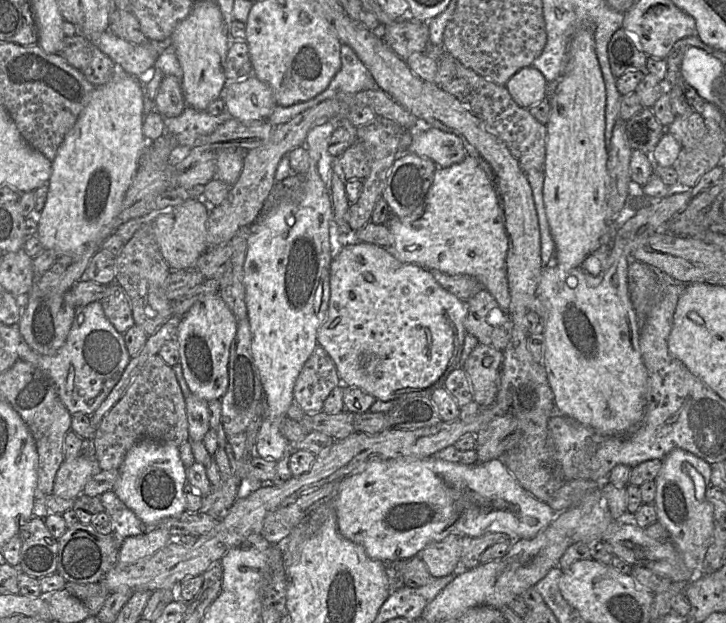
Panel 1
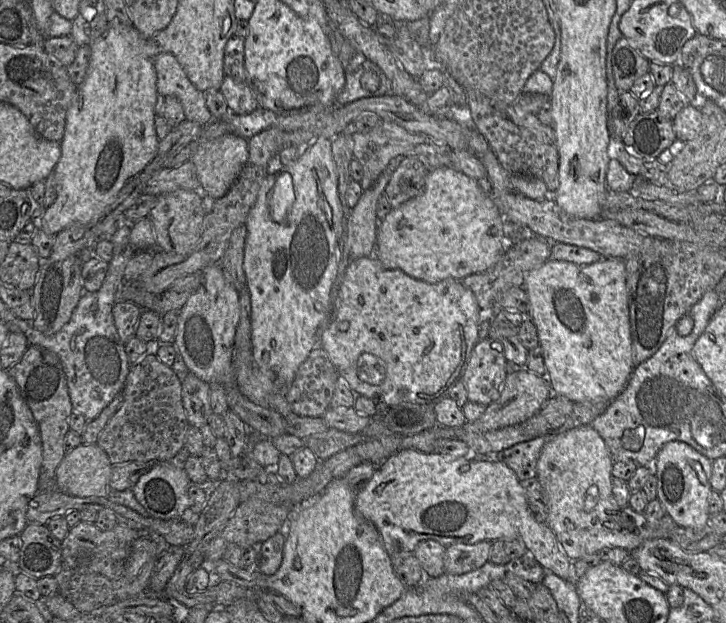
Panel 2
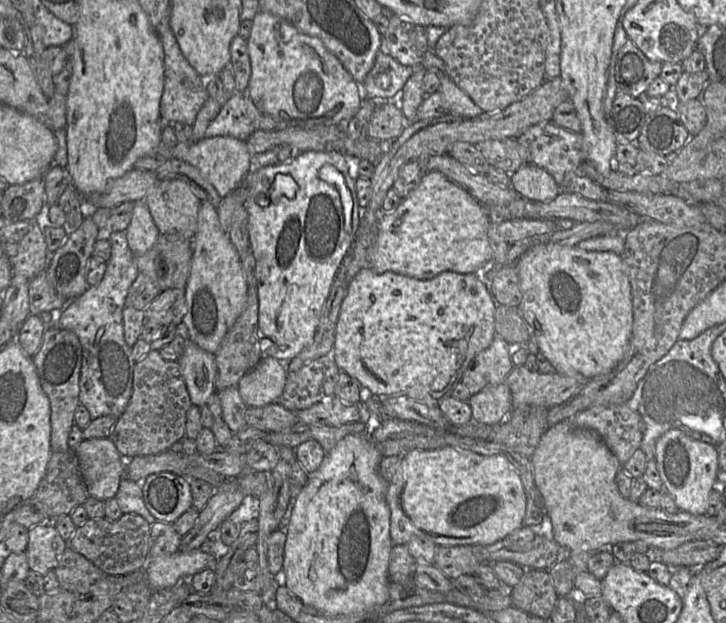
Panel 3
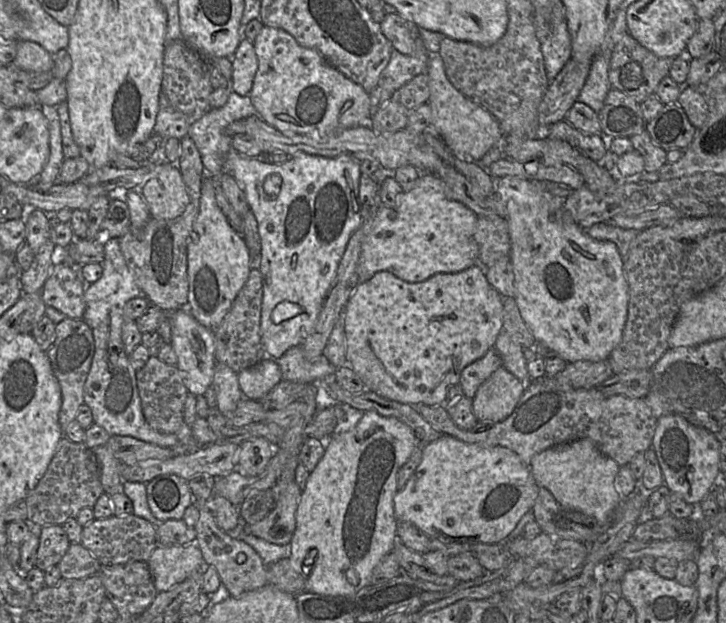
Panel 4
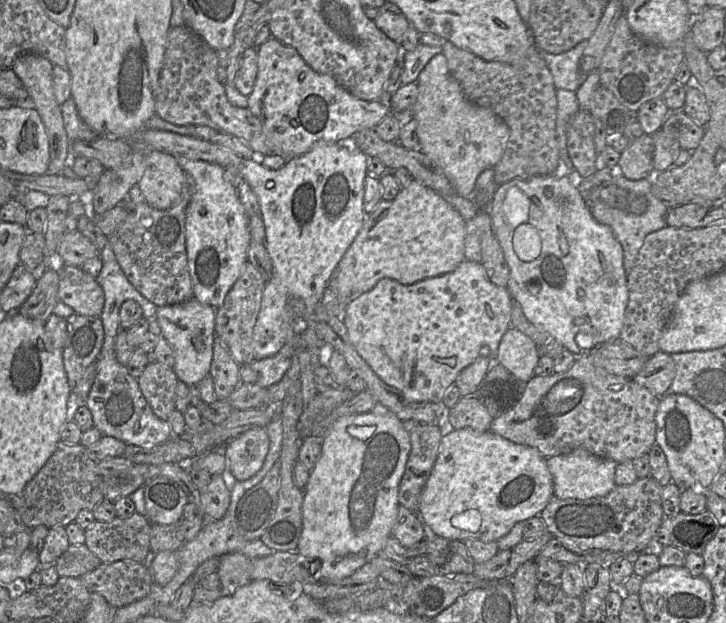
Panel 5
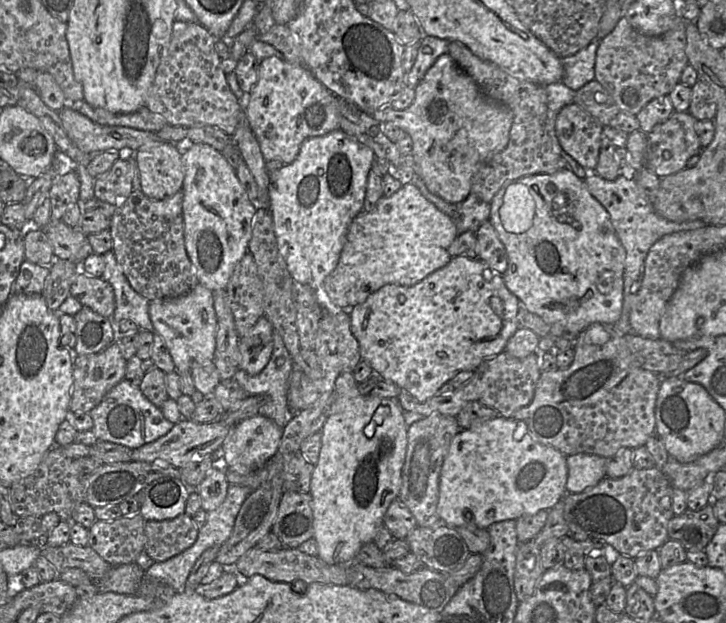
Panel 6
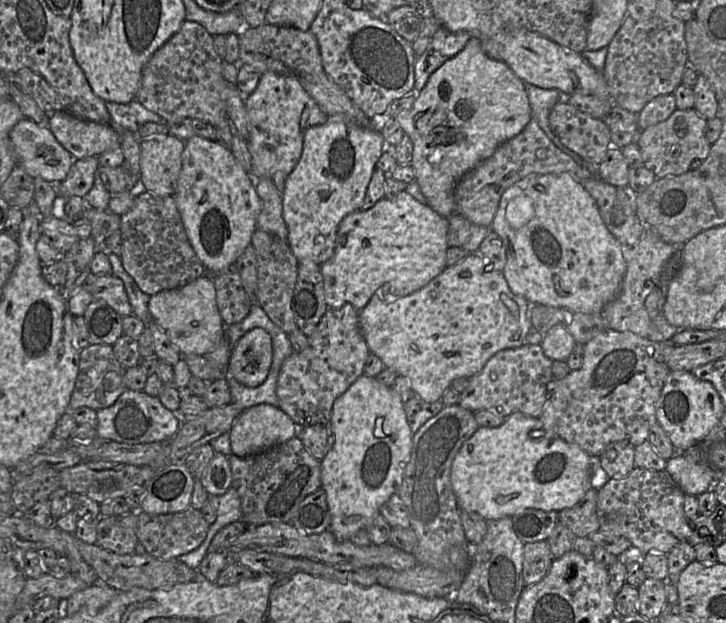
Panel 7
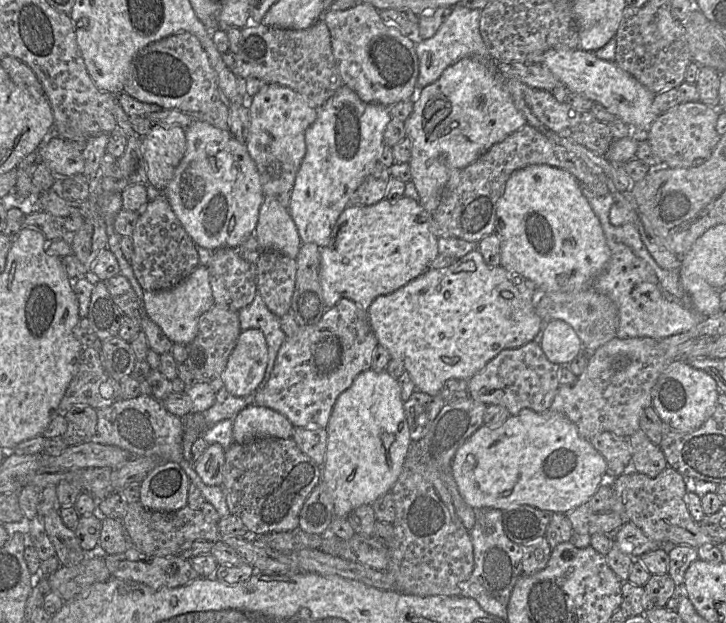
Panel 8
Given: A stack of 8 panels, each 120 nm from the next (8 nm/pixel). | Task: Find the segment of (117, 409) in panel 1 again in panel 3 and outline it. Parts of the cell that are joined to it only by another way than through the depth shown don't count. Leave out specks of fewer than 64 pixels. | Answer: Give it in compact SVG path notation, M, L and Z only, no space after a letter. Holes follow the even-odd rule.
M151 349L134 366L130 401L117 419L109 440L124 460L168 451L185 436L186 415L191 405L178 361L165 361L159 351Z

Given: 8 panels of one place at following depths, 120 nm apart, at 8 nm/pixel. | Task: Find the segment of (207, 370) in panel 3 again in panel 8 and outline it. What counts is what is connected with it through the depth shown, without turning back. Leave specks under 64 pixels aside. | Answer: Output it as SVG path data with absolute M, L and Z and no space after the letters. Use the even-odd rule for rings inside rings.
M199 265L188 277L166 290L145 291L144 312L173 343L188 345L196 337L200 316L215 305L208 267Z

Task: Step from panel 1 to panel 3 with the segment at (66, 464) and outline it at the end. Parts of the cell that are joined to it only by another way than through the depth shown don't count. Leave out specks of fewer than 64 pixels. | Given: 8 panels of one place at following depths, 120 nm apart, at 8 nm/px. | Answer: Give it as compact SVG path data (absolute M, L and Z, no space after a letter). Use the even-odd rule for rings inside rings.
M109 438L83 440L74 450L89 497L106 502L115 497L125 476L126 460Z

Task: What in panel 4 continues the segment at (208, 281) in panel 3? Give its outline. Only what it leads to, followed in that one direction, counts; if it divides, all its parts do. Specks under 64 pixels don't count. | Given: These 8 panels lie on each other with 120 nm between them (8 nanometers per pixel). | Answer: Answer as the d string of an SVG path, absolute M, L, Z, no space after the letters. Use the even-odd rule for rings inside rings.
M205 171L200 187L199 211L188 238L187 262L189 292L186 309L199 323L215 330L245 285L251 269L246 243L232 229L218 207L214 181Z

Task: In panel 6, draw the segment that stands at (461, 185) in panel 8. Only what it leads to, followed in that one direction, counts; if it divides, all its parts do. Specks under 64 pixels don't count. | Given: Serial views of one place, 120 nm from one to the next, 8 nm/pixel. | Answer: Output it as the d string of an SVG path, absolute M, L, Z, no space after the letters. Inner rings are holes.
M449 42L448 54L457 65L474 79L486 97L508 106L514 116L508 145L475 174L471 192L491 204L507 182L529 175L554 174L571 169L569 163L553 148L547 132L548 98L545 86L508 74L498 65L479 58L462 42Z

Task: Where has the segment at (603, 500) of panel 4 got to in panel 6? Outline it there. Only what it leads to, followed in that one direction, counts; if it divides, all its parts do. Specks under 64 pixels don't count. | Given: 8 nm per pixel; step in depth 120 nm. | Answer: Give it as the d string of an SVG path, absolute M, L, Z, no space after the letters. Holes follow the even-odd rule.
M579 453L568 455L566 463L566 492L580 493L606 477L609 458Z

